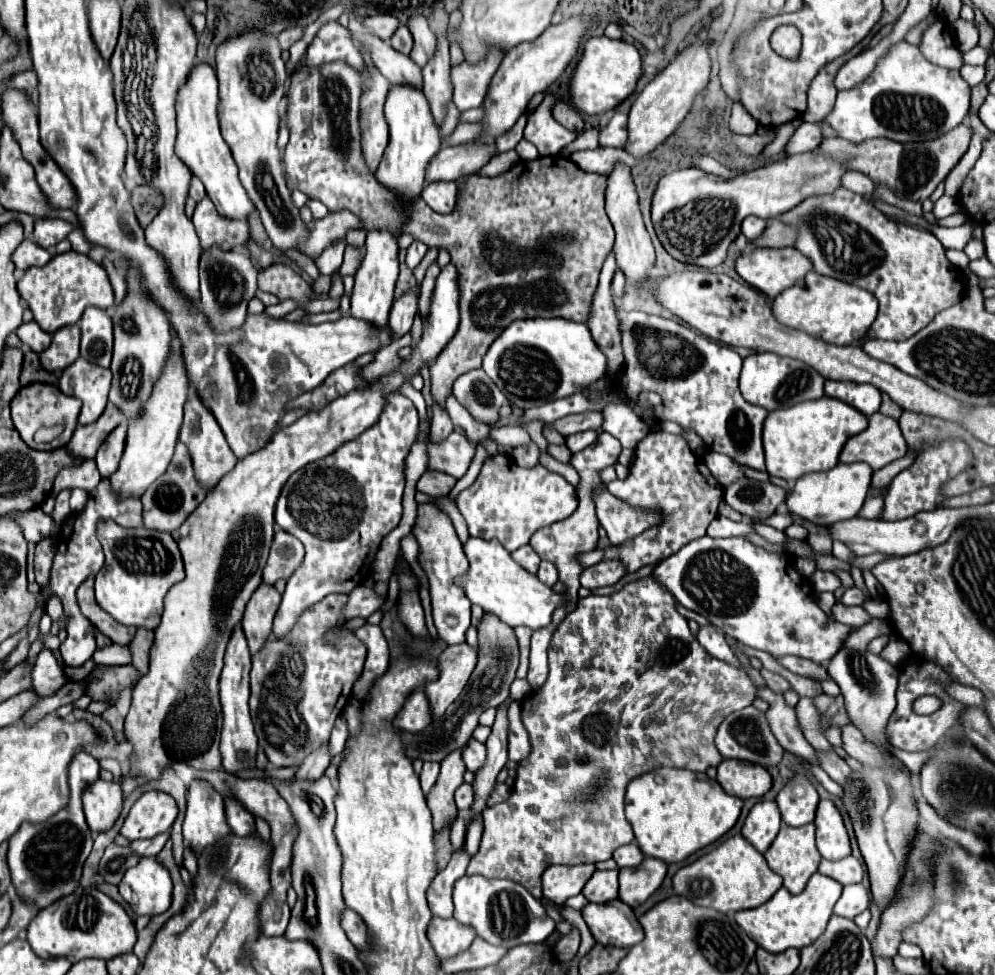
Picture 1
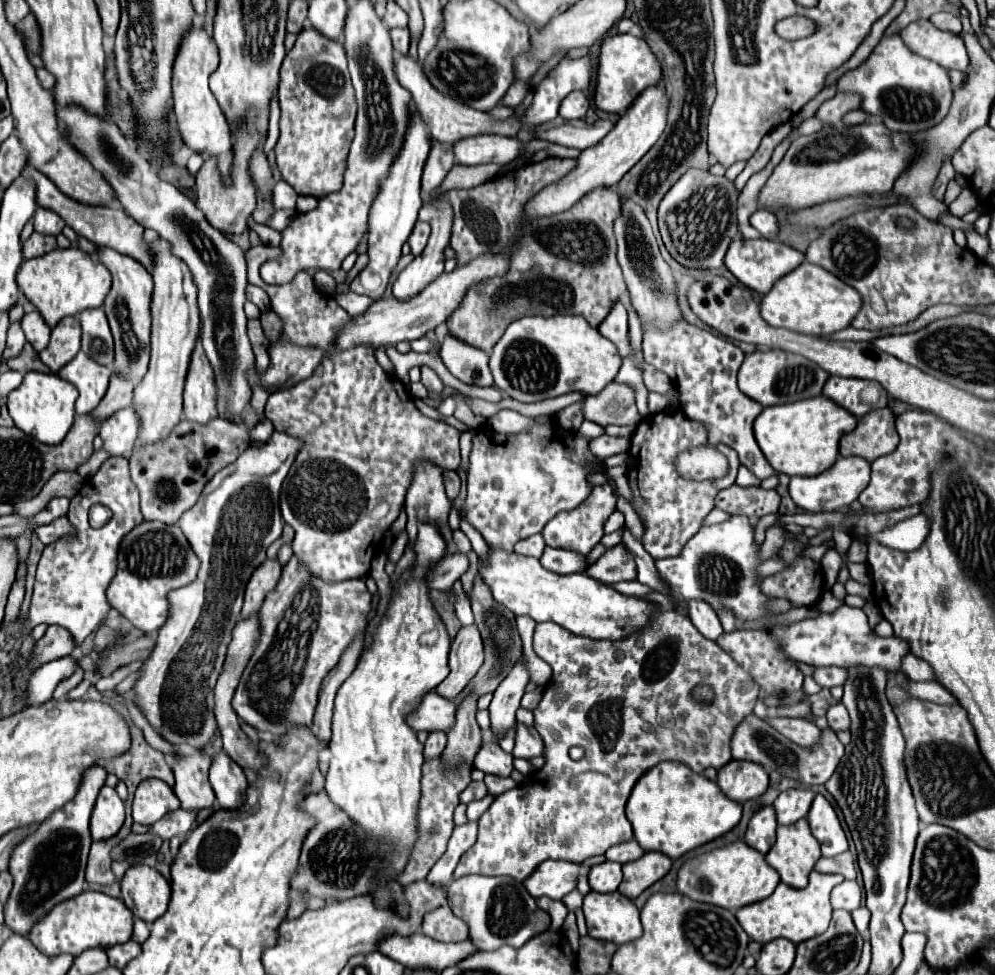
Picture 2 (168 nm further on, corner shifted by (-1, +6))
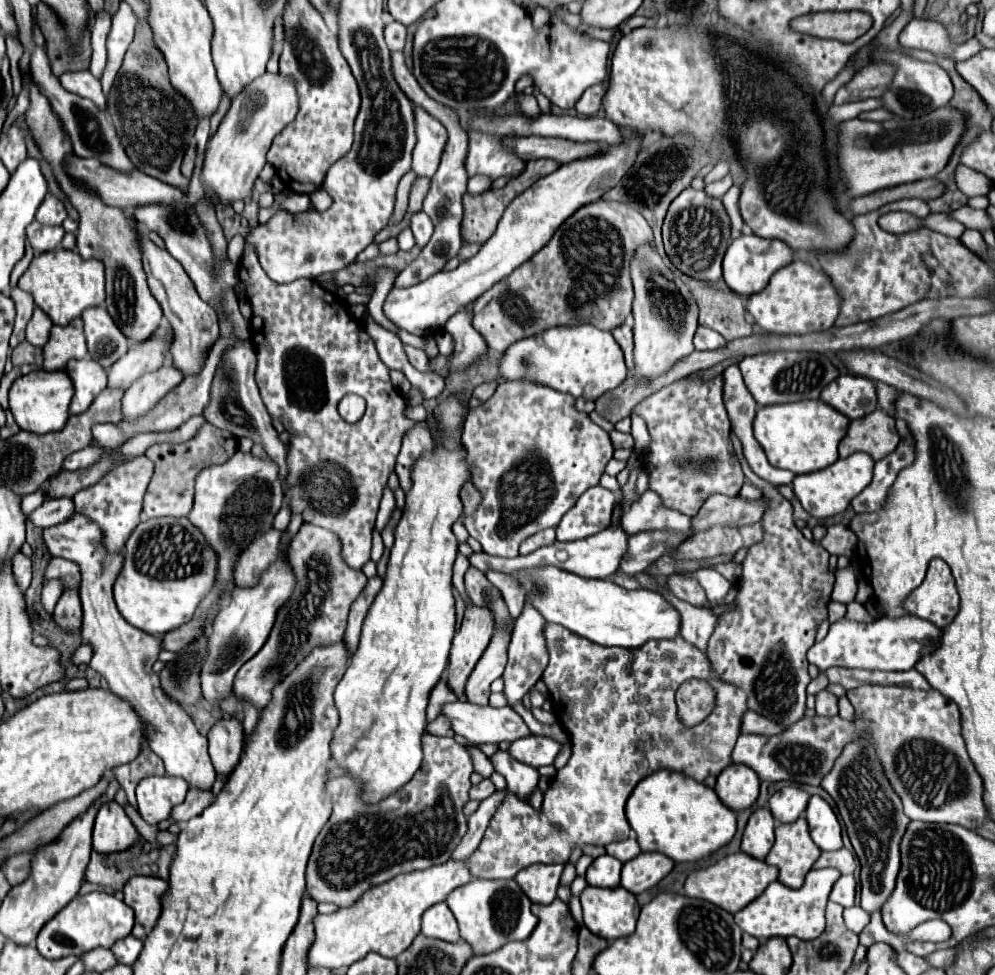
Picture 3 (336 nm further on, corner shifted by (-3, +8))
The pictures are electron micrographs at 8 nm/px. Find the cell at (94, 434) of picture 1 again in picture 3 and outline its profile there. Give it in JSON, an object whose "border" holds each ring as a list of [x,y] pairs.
{"border":[[[163,320],[159,330],[155,330],[155,338],[145,342],[143,346],[131,346],[123,358],[119,358],[109,368],[109,388],[111,390],[127,390],[135,380],[139,380],[147,372],[155,372],[167,360],[169,344],[163,342],[163,334],[167,334],[169,324]]]}

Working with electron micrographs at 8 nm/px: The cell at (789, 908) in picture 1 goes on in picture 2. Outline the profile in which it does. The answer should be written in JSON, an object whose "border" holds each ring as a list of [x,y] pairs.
{"border":[[[813,870],[809,874],[809,884],[803,890],[795,890],[781,882],[769,898],[739,908],[735,912],[735,916],[737,916],[739,924],[743,926],[743,930],[749,934],[749,938],[759,944],[767,944],[775,938],[787,938],[793,944],[799,944],[799,942],[819,936],[821,932],[827,930],[827,926],[831,922],[829,894],[843,880],[845,878],[841,874],[819,874]]]}

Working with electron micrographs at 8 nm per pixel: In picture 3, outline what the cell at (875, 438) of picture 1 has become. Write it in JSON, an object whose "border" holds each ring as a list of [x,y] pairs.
{"border":[[[877,408],[865,418],[851,420],[847,436],[839,442],[839,458],[847,458],[853,452],[867,452],[873,460],[879,460],[895,450],[899,434],[895,420]]]}

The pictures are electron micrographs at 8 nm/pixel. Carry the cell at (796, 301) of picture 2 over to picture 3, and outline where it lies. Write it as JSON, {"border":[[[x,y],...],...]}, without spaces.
{"border":[[[795,260],[789,266],[777,270],[767,288],[749,298],[749,312],[755,322],[771,334],[811,334],[829,330],[841,310],[839,290],[831,278],[817,266]]]}

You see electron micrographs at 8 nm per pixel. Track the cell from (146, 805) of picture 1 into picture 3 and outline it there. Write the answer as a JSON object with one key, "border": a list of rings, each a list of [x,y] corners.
{"border":[[[143,778],[137,786],[137,810],[147,824],[159,824],[169,818],[173,806],[185,800],[187,790],[189,788],[181,778]]]}

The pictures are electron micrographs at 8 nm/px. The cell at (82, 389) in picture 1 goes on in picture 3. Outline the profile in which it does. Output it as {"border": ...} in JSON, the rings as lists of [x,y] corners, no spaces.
{"border":[[[91,358],[71,360],[67,362],[65,370],[71,376],[73,386],[75,386],[75,396],[71,400],[69,412],[81,414],[91,406],[97,394],[101,394],[107,388],[107,372],[99,362]]]}

